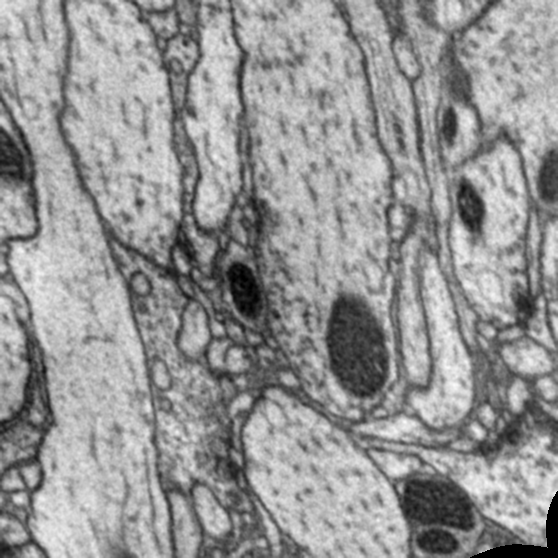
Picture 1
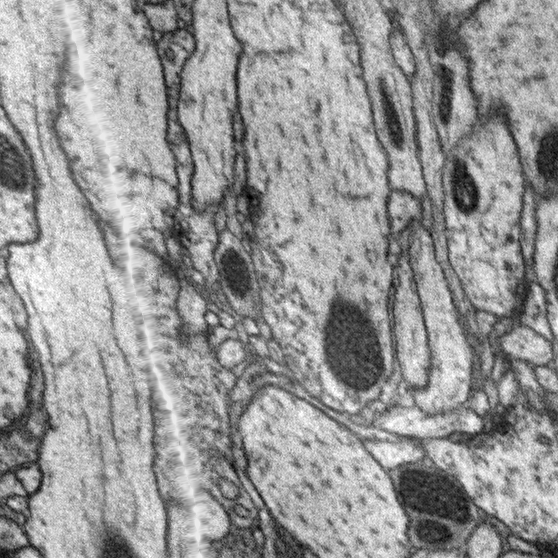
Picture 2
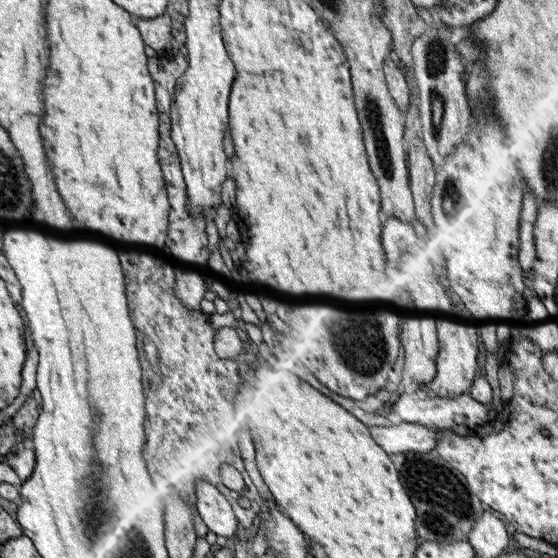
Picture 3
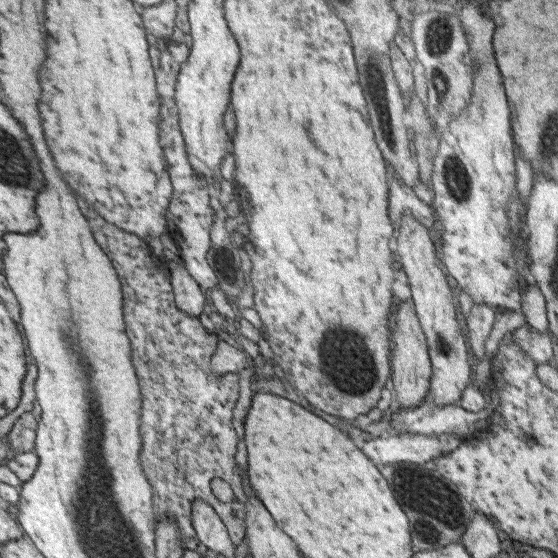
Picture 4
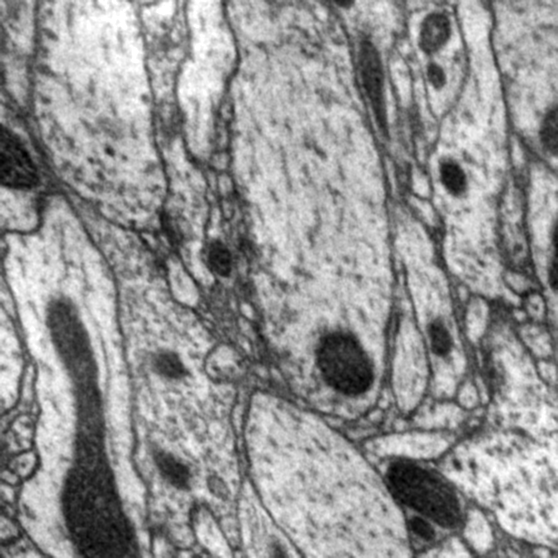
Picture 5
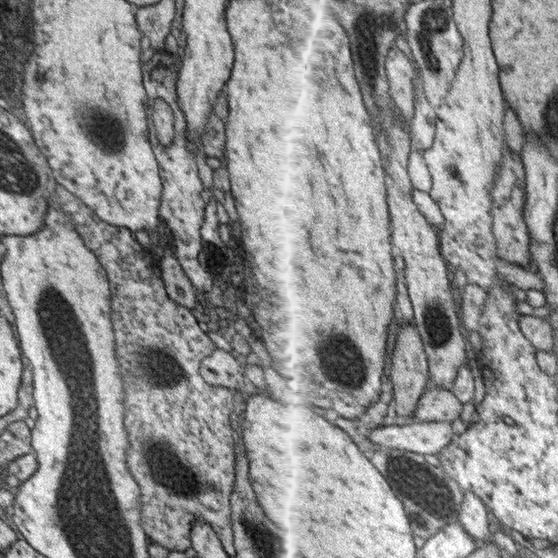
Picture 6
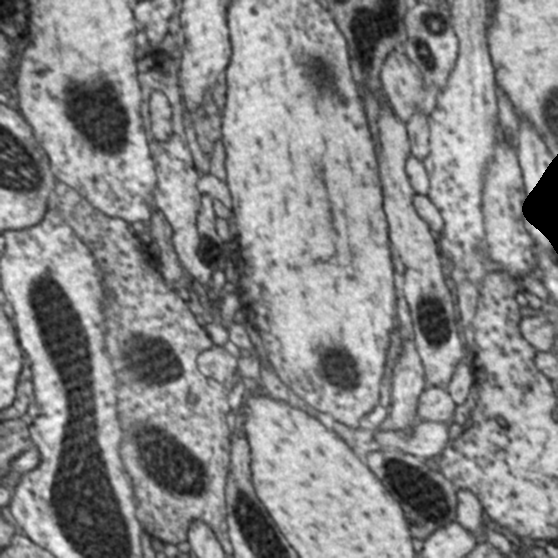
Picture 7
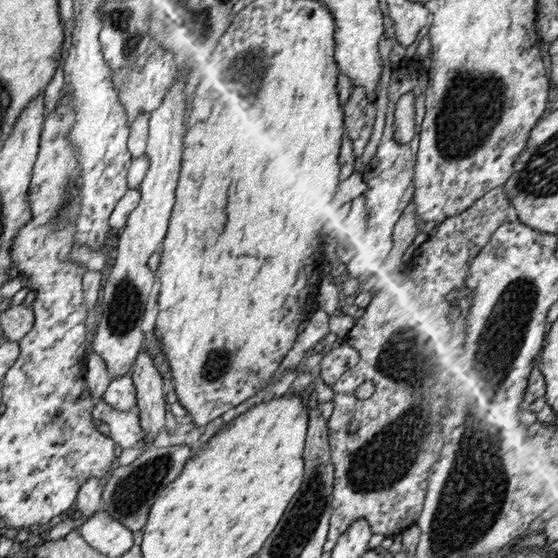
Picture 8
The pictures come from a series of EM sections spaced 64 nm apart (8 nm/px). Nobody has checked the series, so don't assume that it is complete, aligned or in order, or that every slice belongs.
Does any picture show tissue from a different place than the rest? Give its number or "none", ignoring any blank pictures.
none

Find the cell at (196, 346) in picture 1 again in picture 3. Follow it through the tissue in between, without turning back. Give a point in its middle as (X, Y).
(191, 286)

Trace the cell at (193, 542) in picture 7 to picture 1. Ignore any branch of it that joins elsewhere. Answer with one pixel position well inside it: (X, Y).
(217, 523)

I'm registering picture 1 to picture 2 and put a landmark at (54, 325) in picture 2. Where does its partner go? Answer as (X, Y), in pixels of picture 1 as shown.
(53, 319)

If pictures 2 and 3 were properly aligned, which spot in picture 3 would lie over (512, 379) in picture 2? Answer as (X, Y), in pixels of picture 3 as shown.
(519, 371)

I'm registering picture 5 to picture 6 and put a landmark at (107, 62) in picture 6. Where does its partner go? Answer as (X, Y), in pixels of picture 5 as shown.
(108, 57)

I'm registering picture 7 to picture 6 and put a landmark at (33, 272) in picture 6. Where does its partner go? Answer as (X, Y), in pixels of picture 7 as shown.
(34, 267)

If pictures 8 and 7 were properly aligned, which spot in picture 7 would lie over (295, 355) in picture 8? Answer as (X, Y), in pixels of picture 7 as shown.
(258, 360)

